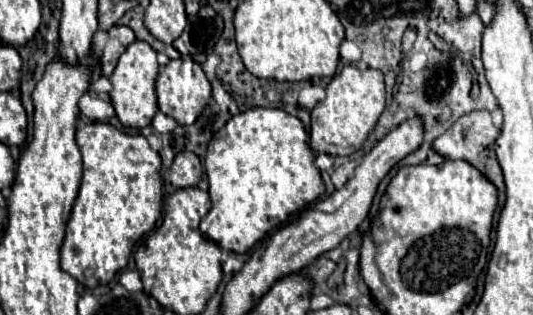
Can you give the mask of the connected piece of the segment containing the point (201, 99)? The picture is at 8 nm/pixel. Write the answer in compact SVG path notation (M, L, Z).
M187 58L187 60L171 60L167 66L163 66L159 70L157 76L157 84L155 84L155 92L157 92L157 102L159 102L159 110L171 118L177 120L177 124L181 126L189 126L197 120L197 116L203 112L203 108L207 106L209 98L211 98L211 84L207 82L205 72L201 70L201 66Z

